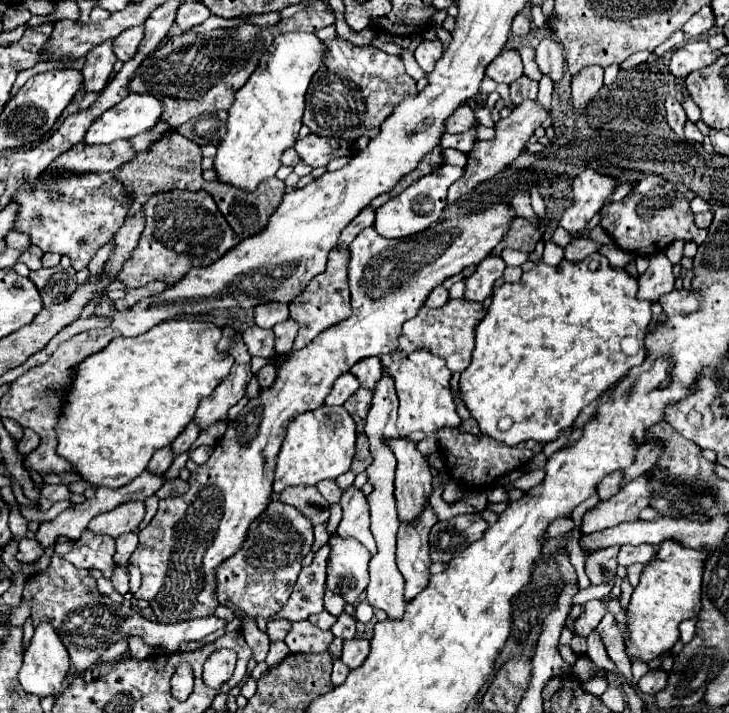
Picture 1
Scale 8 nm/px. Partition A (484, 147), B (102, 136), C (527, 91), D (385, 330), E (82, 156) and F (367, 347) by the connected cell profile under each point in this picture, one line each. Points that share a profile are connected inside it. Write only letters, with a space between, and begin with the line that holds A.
A
B
C
D F
E

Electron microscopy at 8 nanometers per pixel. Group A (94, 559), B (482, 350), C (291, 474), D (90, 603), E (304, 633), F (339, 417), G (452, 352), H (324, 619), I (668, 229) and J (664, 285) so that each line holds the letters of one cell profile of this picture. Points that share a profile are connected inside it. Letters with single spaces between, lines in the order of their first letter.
A
B
C F
D
E
G
H
I
J

